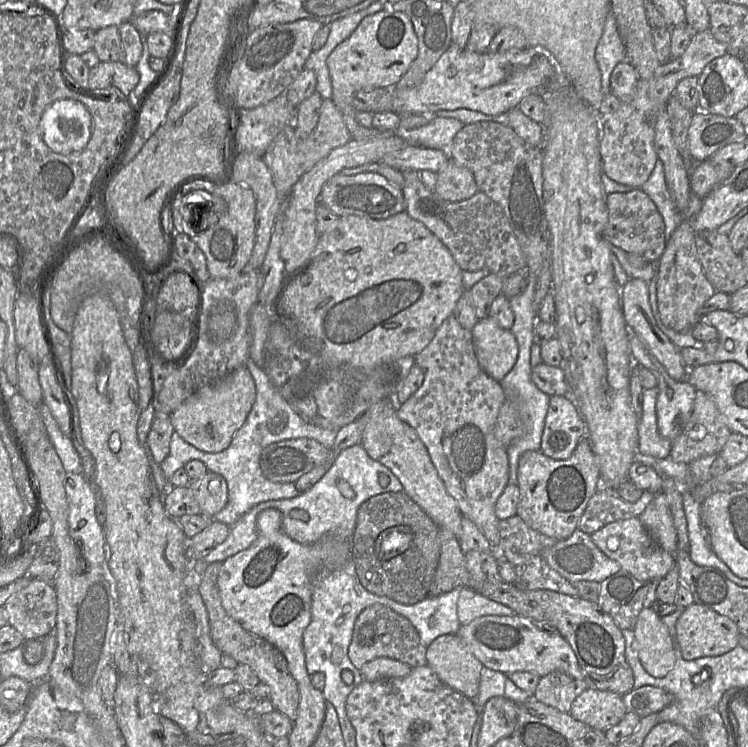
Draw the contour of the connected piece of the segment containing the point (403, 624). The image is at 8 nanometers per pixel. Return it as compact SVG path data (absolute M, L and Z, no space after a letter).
M381 604L364 609L357 617L348 656L352 664L361 669L366 663L381 657L396 659L412 668L427 665L427 647L421 642L418 631L404 616Z

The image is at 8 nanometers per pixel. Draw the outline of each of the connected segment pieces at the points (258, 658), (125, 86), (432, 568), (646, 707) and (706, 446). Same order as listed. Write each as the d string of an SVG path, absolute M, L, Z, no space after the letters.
M221 562L209 564L198 586L199 593L208 613L212 641L222 654L231 656L239 664L248 665L269 687L269 699L274 709L283 713L294 722L298 712L300 695L297 682L288 670L286 658L274 645L245 630L227 614L221 602L217 583L220 567Z
M100 62L98 65L94 66L93 68L90 68L90 72L89 72L89 80L88 80L88 88L90 88L92 91L96 92L96 93L100 93L97 92L95 90L101 90L101 89L107 89L107 88L115 88L117 90L119 90L122 94L124 95L129 95L130 92L136 87L136 85L138 84L140 79L140 75L139 73L136 71L135 67L131 67L131 66L127 66L121 62Z
M404 491L386 492L363 502L350 537L350 559L361 585L370 593L412 605L430 596L440 558L440 527Z
M654 686L633 688L622 699L626 711L635 713L640 718L660 712L674 700L671 694Z
M696 390L689 423L671 442L669 458L690 464L706 455L718 455L731 433L713 399Z

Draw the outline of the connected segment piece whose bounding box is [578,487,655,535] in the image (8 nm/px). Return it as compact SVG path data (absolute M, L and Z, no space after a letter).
M600 487L589 500L578 528L592 535L605 525L628 518L640 517L655 493L643 491L636 502L620 498L614 490Z

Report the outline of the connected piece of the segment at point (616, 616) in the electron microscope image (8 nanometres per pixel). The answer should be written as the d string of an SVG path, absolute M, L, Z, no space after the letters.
M620 569L600 582L597 604L621 629L633 630L640 612L651 608L661 579L639 581Z

